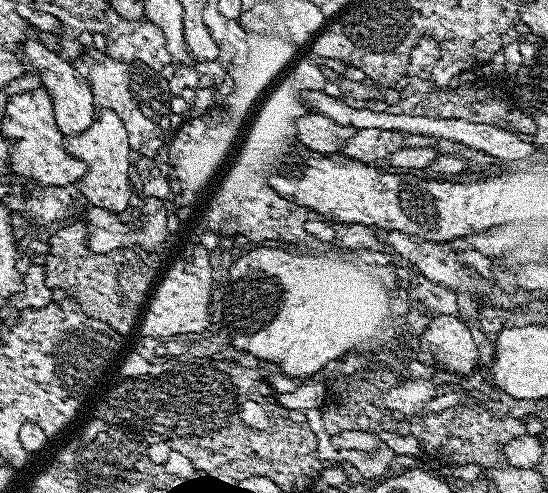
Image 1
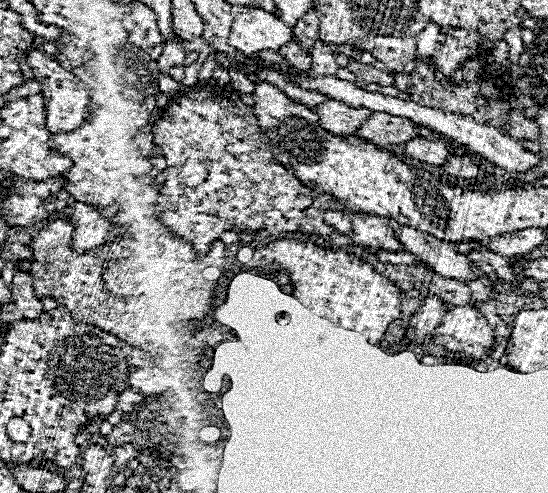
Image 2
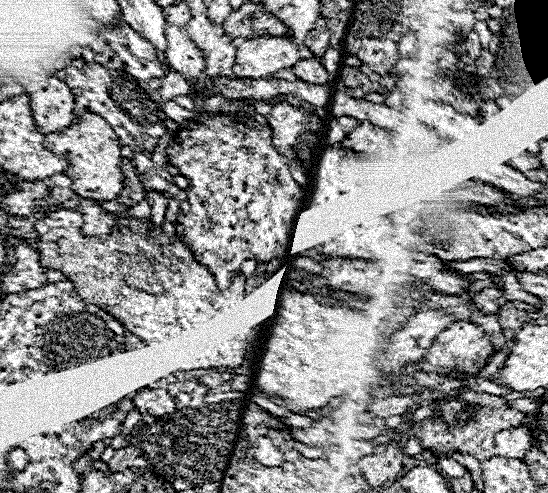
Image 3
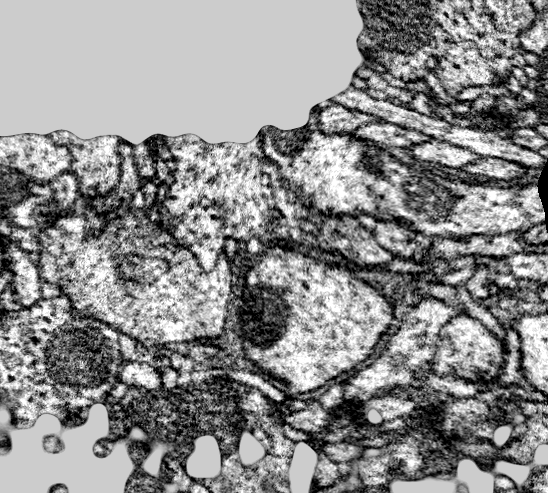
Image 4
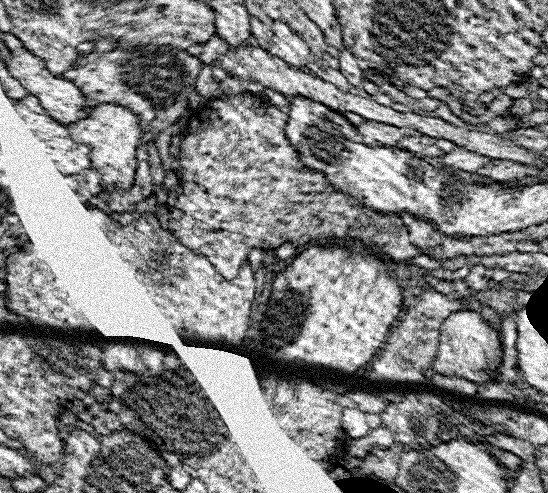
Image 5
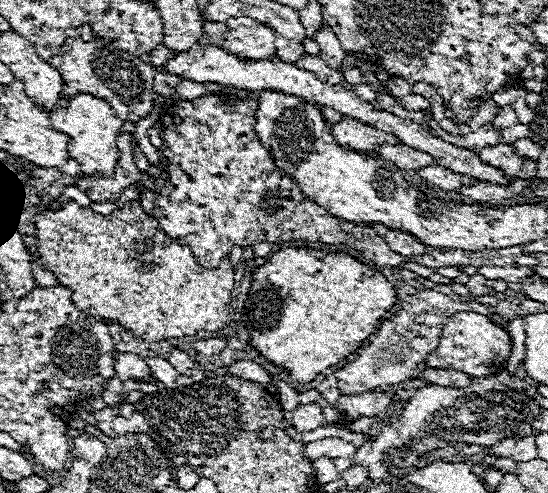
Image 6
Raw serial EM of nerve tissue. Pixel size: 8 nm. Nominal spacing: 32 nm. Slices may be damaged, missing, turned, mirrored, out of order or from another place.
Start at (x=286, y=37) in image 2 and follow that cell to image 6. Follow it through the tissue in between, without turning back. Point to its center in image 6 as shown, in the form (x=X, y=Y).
(x=245, y=37)

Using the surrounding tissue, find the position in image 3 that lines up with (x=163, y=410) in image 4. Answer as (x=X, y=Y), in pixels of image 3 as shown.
(x=171, y=432)

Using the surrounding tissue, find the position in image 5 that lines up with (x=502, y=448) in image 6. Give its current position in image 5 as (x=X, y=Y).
(x=518, y=429)

